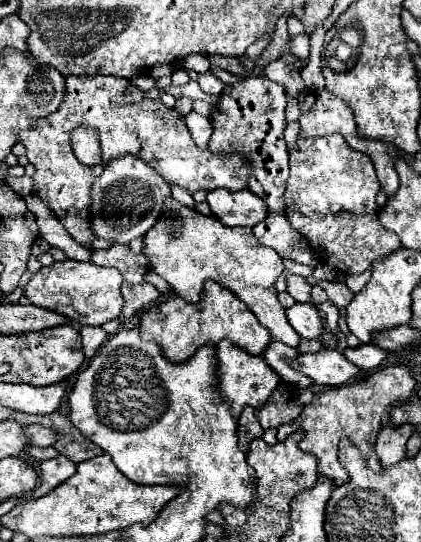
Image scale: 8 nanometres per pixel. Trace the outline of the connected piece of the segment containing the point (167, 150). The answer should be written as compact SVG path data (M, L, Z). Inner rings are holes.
M64 77L66 93L60 109L48 117L38 119L30 129L18 133L18 143L26 147L28 161L36 167L34 191L40 195L48 207L56 213L64 229L84 247L90 247L94 233L90 227L90 187L92 181L102 173L102 165L84 165L76 159L72 151L72 131L80 125L86 125L96 131L100 137L102 163L112 161L122 153L132 153L146 159L168 183L176 183L190 193L200 189L212 191L224 187L230 191L246 189L250 167L240 155L214 155L208 149L198 149L190 137L190 131L184 123L184 117L174 109L168 109L160 99L144 99L140 103L114 103L112 95L100 93L96 89L94 77Z

